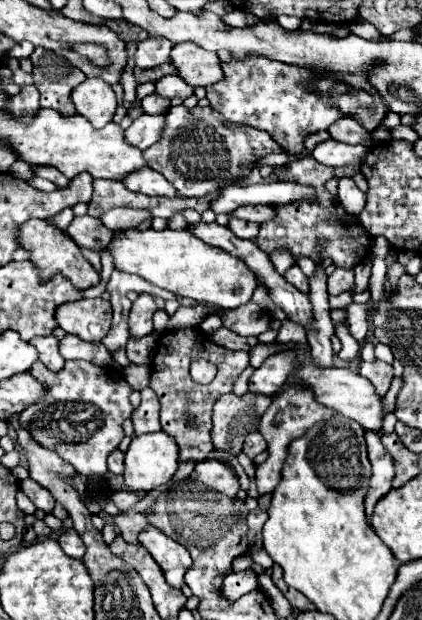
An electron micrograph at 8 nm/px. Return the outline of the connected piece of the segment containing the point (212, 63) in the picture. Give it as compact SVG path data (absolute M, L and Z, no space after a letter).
M194 43L174 45L170 63L176 67L178 77L182 77L192 87L208 87L222 79L218 55Z

